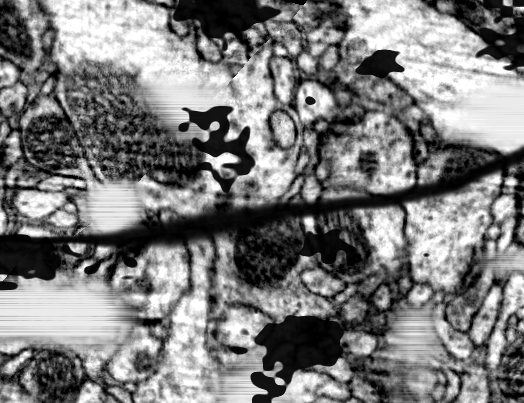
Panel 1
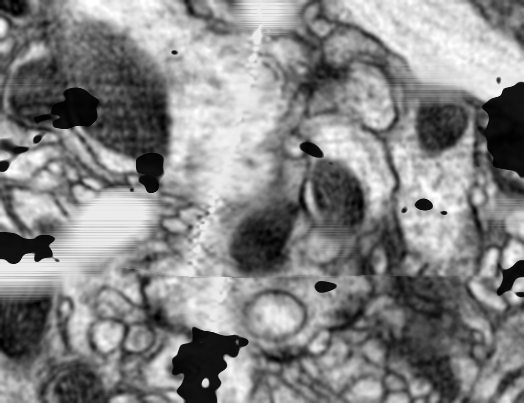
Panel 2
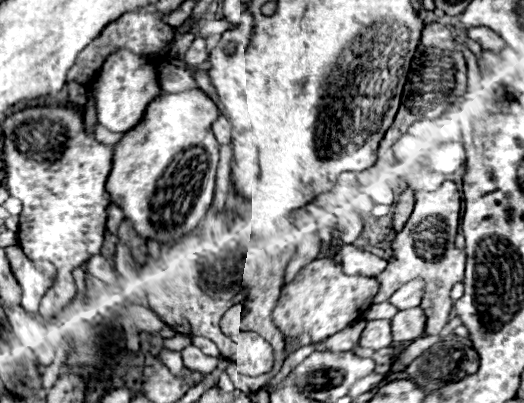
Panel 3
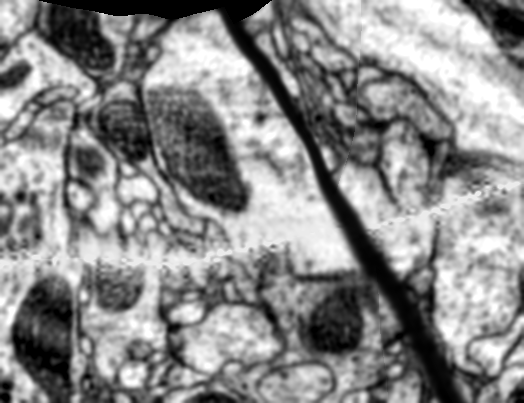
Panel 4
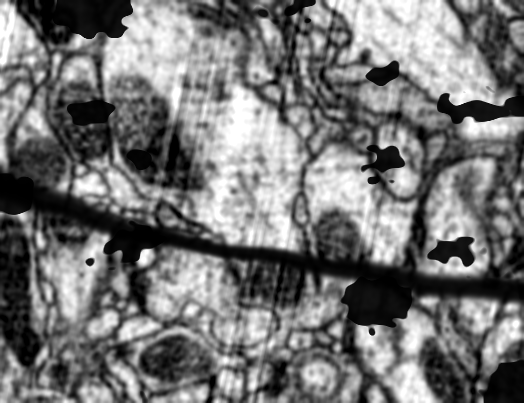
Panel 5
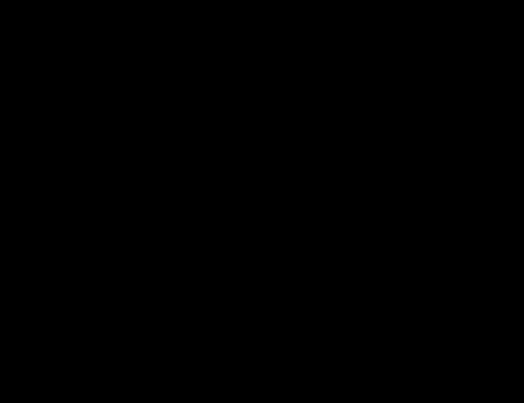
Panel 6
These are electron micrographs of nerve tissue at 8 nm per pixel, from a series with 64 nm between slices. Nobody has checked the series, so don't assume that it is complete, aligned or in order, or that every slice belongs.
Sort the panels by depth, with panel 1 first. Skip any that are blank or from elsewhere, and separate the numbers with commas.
1, 2, 3, 4, 5

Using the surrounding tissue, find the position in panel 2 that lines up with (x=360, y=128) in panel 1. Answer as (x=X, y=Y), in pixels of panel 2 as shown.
(x=341, y=72)

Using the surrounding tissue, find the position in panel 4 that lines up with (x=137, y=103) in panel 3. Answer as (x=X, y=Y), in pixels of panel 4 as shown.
(x=390, y=176)

